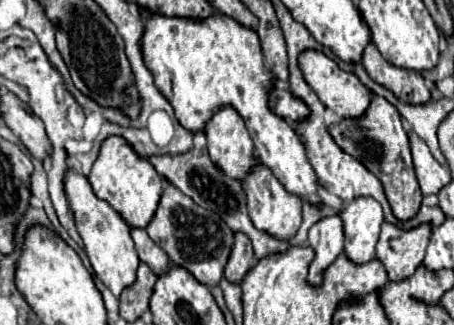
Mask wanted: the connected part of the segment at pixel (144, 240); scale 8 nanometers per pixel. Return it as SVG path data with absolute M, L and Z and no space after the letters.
M132 229L132 237L134 237L136 249L138 249L140 261L146 263L156 277L160 277L162 273L168 273L170 259L166 257L166 253L162 253L162 249L158 245L154 245L154 241L150 241L148 233L144 229Z

